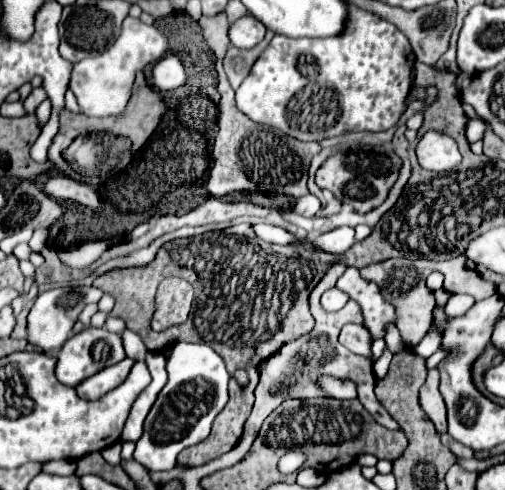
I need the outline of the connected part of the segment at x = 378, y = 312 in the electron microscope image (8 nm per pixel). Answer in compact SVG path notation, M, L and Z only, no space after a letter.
M346 268L346 272L338 278L336 288L346 292L352 300L356 300L364 314L364 326L372 334L372 338L384 336L384 326L396 320L394 308L382 298L380 288L374 282L366 282L360 278L356 268Z

